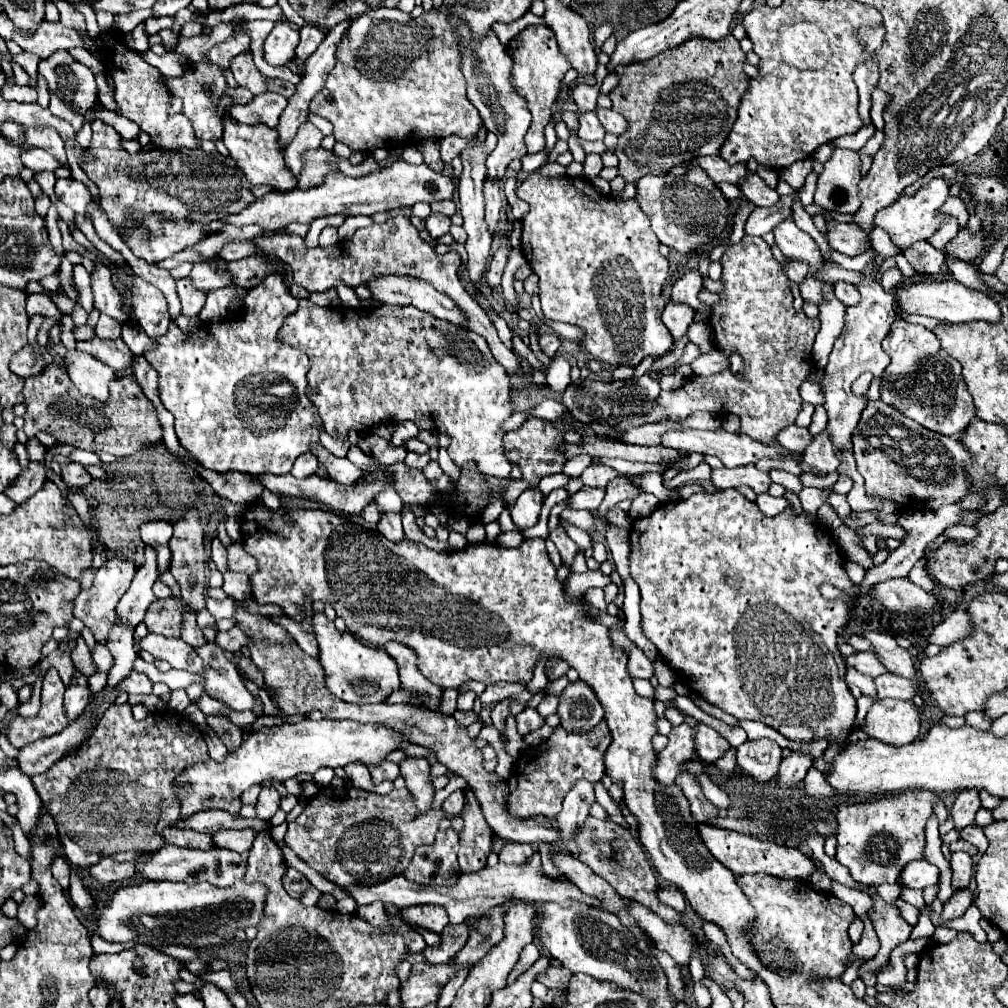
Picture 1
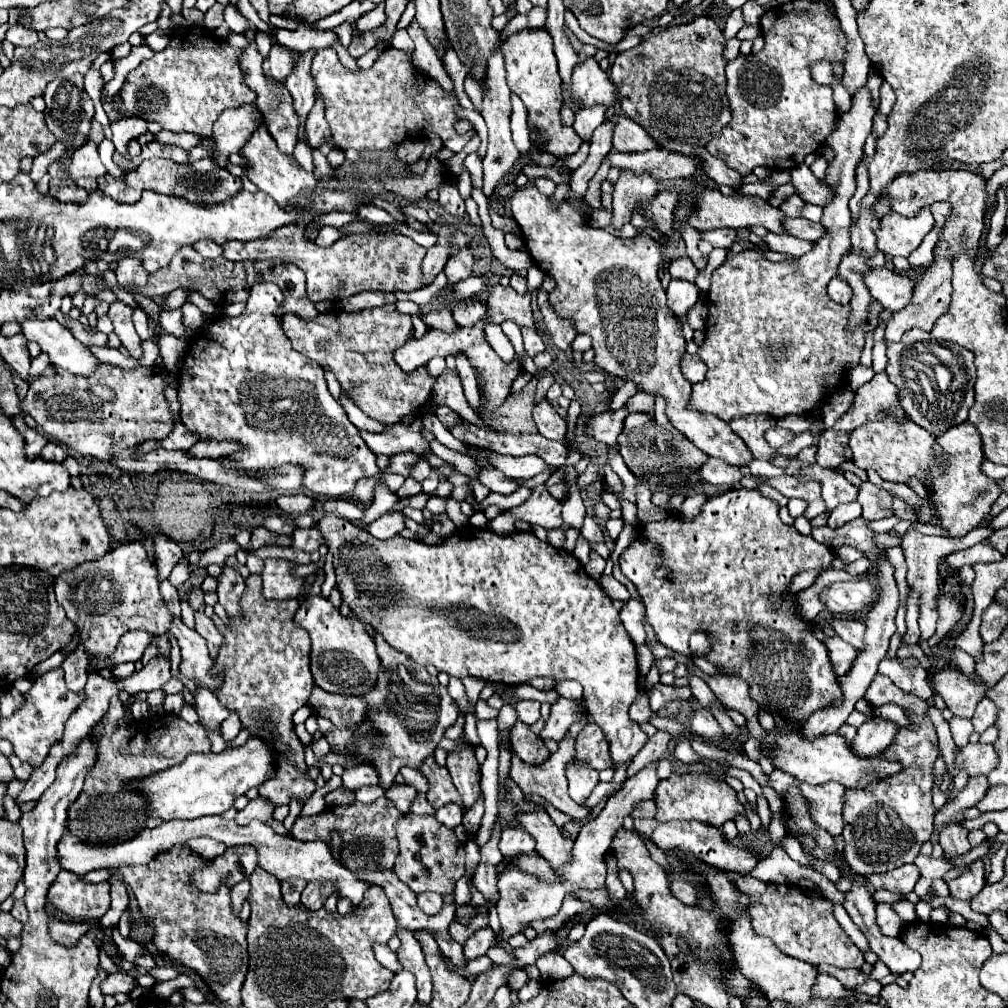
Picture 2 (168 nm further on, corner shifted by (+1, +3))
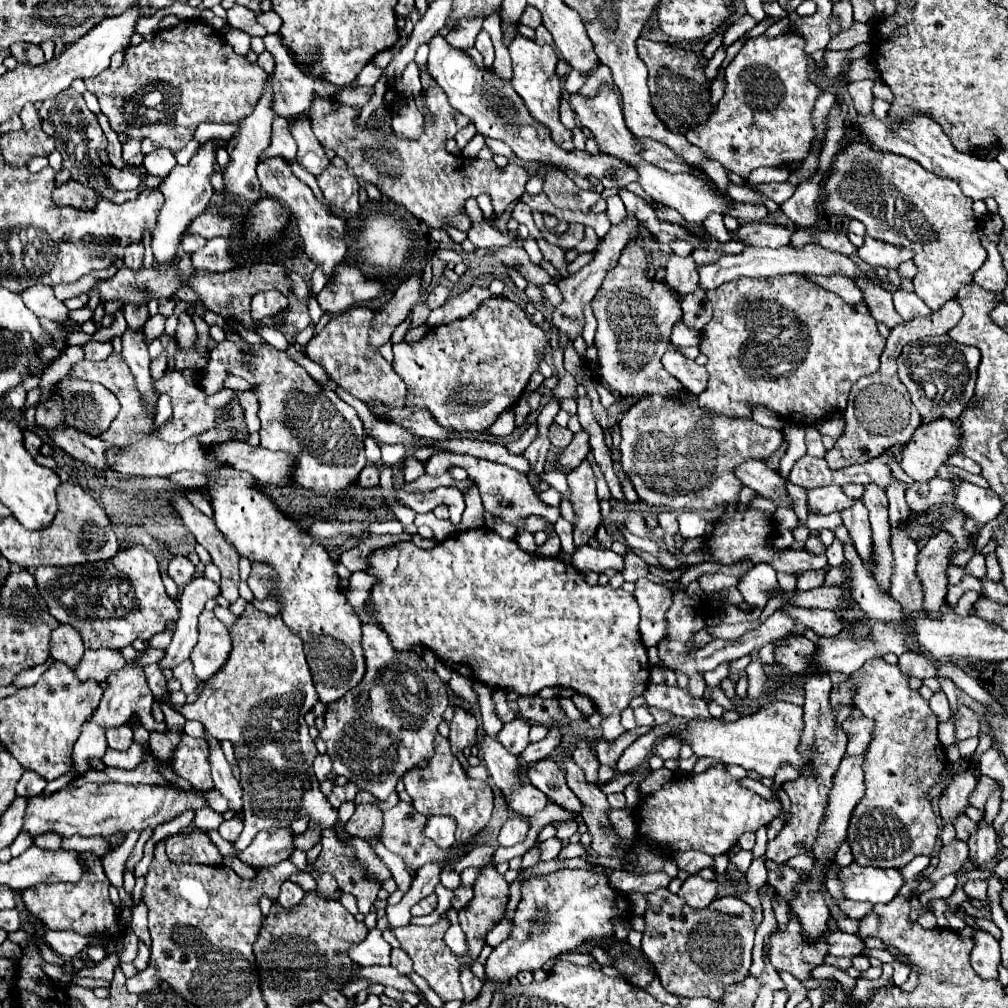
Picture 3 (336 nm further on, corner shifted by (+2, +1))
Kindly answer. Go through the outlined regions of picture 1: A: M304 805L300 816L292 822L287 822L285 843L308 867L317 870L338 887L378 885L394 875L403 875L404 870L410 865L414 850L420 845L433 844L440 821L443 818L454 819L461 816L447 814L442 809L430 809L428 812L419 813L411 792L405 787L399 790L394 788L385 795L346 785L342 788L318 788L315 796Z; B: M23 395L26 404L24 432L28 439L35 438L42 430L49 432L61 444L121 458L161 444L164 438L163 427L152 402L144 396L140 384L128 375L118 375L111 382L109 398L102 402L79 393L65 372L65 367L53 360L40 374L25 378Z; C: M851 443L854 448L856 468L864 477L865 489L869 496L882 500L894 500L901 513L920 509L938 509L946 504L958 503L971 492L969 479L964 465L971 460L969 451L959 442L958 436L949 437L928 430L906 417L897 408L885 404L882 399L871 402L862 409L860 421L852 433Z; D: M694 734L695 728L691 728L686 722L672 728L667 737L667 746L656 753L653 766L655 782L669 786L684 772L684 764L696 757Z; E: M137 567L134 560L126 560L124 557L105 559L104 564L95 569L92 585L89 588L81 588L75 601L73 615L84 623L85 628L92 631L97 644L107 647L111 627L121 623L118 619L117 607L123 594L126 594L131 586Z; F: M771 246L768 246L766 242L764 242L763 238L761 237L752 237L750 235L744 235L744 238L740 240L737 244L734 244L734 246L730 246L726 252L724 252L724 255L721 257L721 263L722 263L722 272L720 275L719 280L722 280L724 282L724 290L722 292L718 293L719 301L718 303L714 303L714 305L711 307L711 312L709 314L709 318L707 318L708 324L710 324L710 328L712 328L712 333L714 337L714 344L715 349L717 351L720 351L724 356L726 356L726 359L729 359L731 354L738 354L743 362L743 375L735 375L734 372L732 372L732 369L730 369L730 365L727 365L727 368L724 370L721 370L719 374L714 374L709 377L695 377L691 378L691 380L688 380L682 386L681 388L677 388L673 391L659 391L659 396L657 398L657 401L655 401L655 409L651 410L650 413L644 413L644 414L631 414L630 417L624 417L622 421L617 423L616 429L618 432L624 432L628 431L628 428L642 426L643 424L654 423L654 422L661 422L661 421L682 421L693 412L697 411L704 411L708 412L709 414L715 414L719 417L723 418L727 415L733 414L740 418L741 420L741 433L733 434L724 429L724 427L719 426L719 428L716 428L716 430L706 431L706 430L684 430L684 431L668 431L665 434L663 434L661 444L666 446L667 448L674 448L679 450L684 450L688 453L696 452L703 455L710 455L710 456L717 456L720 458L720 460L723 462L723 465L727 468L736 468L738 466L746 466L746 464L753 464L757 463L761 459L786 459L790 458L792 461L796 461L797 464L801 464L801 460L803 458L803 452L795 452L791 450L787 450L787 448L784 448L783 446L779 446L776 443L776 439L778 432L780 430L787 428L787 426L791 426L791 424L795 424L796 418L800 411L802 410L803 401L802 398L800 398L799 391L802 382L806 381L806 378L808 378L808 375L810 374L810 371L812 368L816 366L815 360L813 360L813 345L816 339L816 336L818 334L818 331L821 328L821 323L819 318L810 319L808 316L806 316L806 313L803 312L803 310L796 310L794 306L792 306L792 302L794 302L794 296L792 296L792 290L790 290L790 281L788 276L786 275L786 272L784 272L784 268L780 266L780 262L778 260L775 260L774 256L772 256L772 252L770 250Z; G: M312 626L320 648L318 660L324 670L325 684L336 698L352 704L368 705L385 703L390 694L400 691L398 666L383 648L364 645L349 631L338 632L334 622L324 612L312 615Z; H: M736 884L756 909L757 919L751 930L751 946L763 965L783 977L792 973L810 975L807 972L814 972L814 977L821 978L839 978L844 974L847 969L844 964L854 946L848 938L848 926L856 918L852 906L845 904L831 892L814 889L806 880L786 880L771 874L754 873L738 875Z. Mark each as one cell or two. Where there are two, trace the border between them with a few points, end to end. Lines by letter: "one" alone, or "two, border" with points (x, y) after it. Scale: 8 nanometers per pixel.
A: one
B: one
C: one
D: one
E: one
F: two, border (740, 433), (747, 433), (759, 441), (776, 445)
G: one
H: one

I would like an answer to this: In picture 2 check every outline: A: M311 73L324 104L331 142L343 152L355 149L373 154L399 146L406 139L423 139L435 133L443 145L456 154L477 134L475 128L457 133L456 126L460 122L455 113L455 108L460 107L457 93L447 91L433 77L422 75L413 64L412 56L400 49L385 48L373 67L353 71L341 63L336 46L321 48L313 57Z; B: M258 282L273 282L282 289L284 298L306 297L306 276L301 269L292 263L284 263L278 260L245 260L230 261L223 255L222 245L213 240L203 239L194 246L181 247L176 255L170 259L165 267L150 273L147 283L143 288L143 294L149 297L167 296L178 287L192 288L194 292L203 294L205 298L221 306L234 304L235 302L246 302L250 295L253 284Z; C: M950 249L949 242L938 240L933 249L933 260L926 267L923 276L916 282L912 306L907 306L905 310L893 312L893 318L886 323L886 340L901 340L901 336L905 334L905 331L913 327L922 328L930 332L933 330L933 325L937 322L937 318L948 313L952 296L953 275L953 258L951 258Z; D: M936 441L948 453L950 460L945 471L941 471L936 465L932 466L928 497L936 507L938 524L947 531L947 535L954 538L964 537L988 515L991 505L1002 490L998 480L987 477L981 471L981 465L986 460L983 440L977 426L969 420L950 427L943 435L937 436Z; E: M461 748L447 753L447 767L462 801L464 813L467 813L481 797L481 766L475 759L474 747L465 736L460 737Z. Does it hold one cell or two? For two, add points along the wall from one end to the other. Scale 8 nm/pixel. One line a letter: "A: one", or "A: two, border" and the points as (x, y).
A: one
B: two, border (194, 246), (205, 257), (223, 256)
C: one
D: one
E: one

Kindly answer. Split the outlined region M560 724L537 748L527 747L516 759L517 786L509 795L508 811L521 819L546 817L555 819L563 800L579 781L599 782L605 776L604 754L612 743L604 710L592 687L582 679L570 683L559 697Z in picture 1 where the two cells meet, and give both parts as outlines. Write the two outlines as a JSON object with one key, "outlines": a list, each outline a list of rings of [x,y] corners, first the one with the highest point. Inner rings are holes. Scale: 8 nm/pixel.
{"outlines":[[[[582,679],[570,683],[559,697],[559,726],[566,732],[588,732],[604,719],[604,710],[592,687]]],[[[604,719],[588,732],[571,733],[558,726],[548,740],[537,748],[522,750],[515,764],[517,786],[509,795],[510,814],[521,819],[555,819],[562,809],[566,794],[576,782],[599,782],[605,776],[604,754],[613,739],[609,729]]]]}

